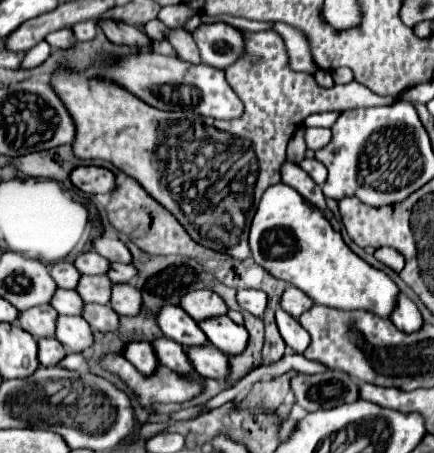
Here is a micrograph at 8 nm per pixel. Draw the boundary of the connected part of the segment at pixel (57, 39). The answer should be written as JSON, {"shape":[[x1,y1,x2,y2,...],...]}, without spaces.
{"shape":[[70,28,56,30,46,36,46,42,54,48,68,48,68,46,72,46,72,30]]}

